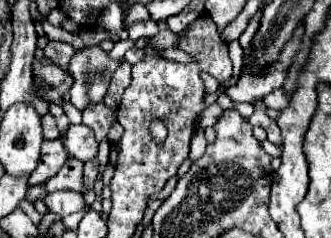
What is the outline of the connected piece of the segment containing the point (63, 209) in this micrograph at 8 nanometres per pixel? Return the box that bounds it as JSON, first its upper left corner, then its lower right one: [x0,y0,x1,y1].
[44,191,84,217]

